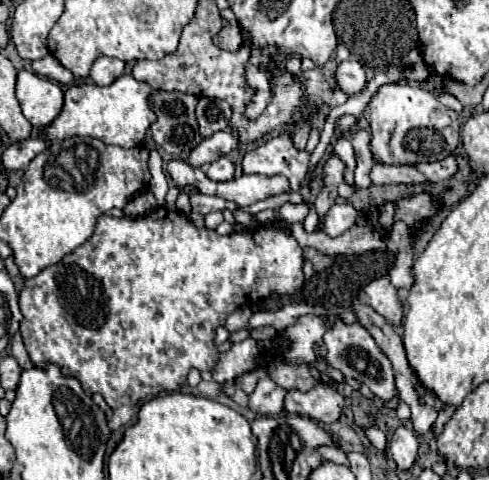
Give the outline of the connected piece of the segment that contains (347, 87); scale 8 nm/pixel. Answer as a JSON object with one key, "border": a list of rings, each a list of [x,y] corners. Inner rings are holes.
{"border":[[[343,61],[343,63],[339,63],[339,67],[335,71],[335,83],[337,83],[337,89],[341,89],[347,95],[361,93],[361,89],[367,83],[365,71],[357,61]]]}

